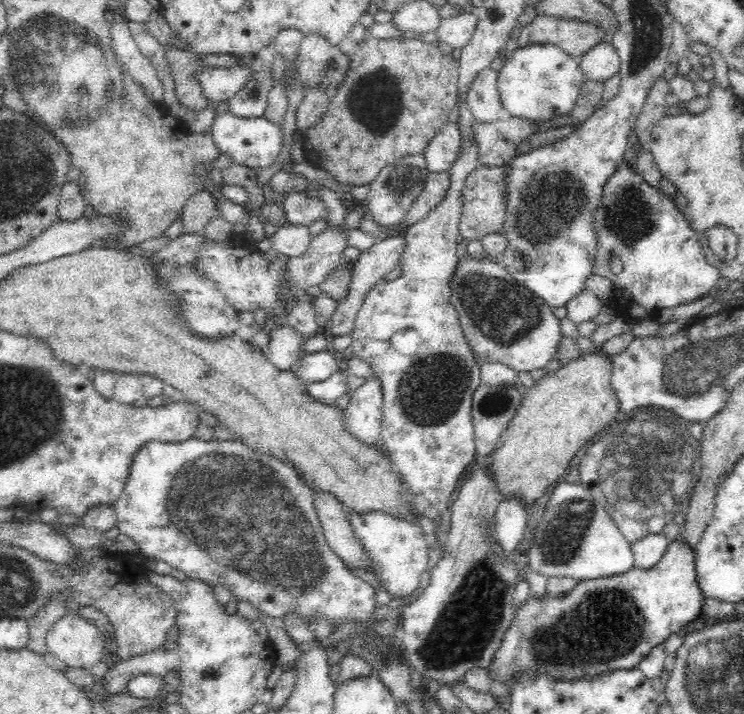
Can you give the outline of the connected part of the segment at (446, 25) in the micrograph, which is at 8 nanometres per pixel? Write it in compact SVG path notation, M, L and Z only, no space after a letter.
M468 10L457 16L441 20L436 33L438 40L445 42L451 49L462 49L472 39L478 25L478 18Z

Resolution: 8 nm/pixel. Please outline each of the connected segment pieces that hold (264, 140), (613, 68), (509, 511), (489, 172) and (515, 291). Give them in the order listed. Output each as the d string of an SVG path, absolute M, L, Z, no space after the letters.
M232 111L215 115L209 128L210 139L221 154L230 157L230 161L237 167L256 169L269 167L278 157L283 142L280 126L272 124L265 117L239 117Z
M598 44L580 58L581 70L586 80L606 83L621 75L622 62L613 44Z
M508 496L498 506L494 516L495 536L501 543L500 547L506 552L514 551L526 528L526 510L528 508L522 499Z
M480 165L466 178L462 190L462 218L459 224L460 238L468 240L482 239L492 233L502 233L506 222L506 176L508 165L488 166Z
M470 256L458 259L449 280L449 289L448 303L457 314L465 341L479 367L484 362L495 362L517 373L529 372L539 375L545 371L548 361L555 357L557 342L562 336L558 326L559 319L550 312L548 304L514 280L500 262L491 261L489 258L474 259Z

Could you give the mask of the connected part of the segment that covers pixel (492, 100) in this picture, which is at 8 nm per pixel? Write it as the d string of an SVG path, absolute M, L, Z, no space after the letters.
M488 68L474 80L468 90L466 100L476 123L500 119L503 106L497 91L497 78L498 73Z

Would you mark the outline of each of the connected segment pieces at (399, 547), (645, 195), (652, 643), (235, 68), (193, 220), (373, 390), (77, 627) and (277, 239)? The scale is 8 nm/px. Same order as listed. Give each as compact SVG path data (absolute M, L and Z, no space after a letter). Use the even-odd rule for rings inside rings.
M349 512L349 520L372 561L376 561L376 572L381 586L392 600L400 599L418 588L420 578L426 573L430 544L422 525L412 525L384 513L374 512L365 516Z
M624 158L618 161L614 172L603 184L600 202L593 210L593 231L597 245L593 273L610 280L620 295L626 296L624 307L632 303L641 306L645 315L694 302L709 295L721 274L718 267L710 266L690 221L680 211L673 197L658 185L650 185L634 172L633 165ZM608 254L620 254L624 272L608 272Z
M678 539L669 544L668 551L664 554L664 557L658 561L658 564L654 565L654 568L650 568L650 570L644 570L643 568L635 566L630 570L630 572L626 572L626 574L579 582L574 586L574 588L572 588L572 590L570 590L570 592L561 597L545 595L541 599L531 599L531 597L529 597L526 602L522 603L522 606L514 615L511 628L506 630L500 648L498 648L494 653L493 660L490 664L490 674L493 675L496 680L500 680L502 682L507 680L506 684L510 686L513 681L513 676L518 671L525 671L526 669L536 669L550 675L550 677L566 680L582 677L582 674L584 674L584 676L594 676L594 674L604 672L604 670L618 670L618 668L629 669L636 667L645 656L650 654L650 650L652 650L652 648L660 646L660 644L663 644L665 640L668 640L672 634L678 634L686 627L686 625L696 621L701 616L705 596L704 591L702 591L702 588L698 585L696 558L697 555L695 548L691 548L687 542Z
M233 64L224 68L204 67L200 72L196 72L193 78L201 93L212 102L218 103L229 100L246 86L246 82L252 76L252 68Z
M200 190L190 196L179 214L182 234L203 233L206 223L218 216L220 217L220 213L215 211L212 195Z
M366 378L365 382L352 392L350 404L342 411L344 411L344 427L350 430L350 433L362 439L364 443L378 440L383 417L383 394L382 385L377 378Z
M69 614L46 633L47 650L70 667L91 669L102 657L102 637L88 621Z
M285 224L277 230L277 233L270 239L272 248L279 254L287 257L298 258L304 256L310 248L313 235L310 233L309 226Z

